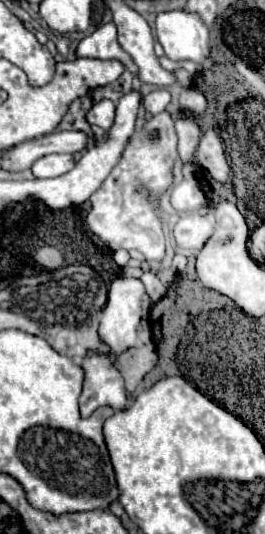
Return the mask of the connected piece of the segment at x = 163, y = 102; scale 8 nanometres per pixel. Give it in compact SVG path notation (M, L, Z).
M156 89L156 91L148 93L148 95L142 99L142 105L144 105L144 109L146 109L150 115L162 113L168 103L170 103L170 93L168 93L166 89Z

